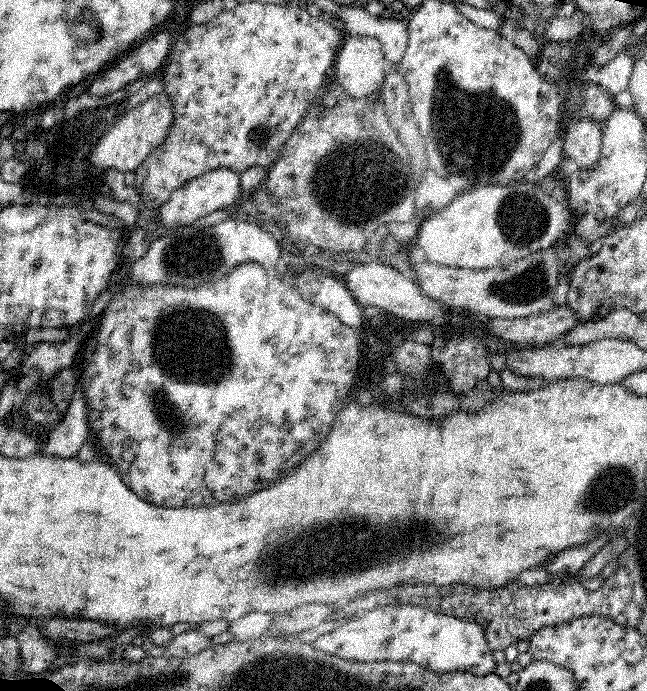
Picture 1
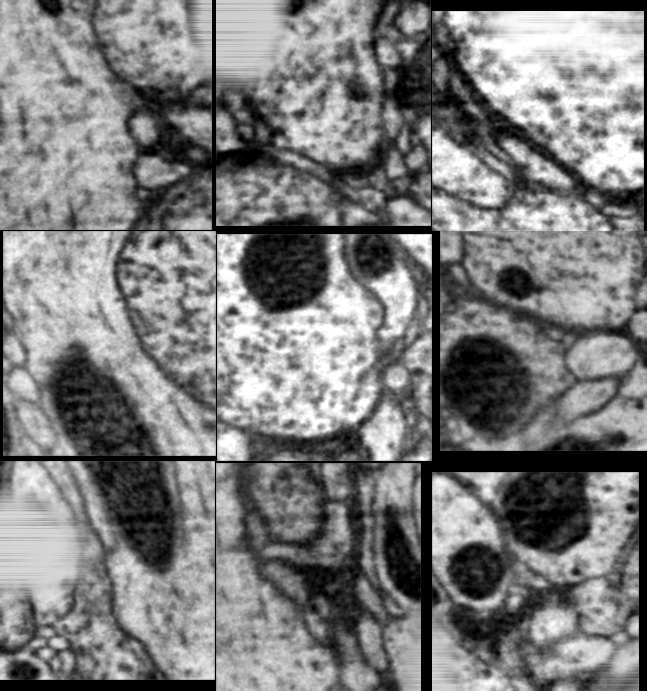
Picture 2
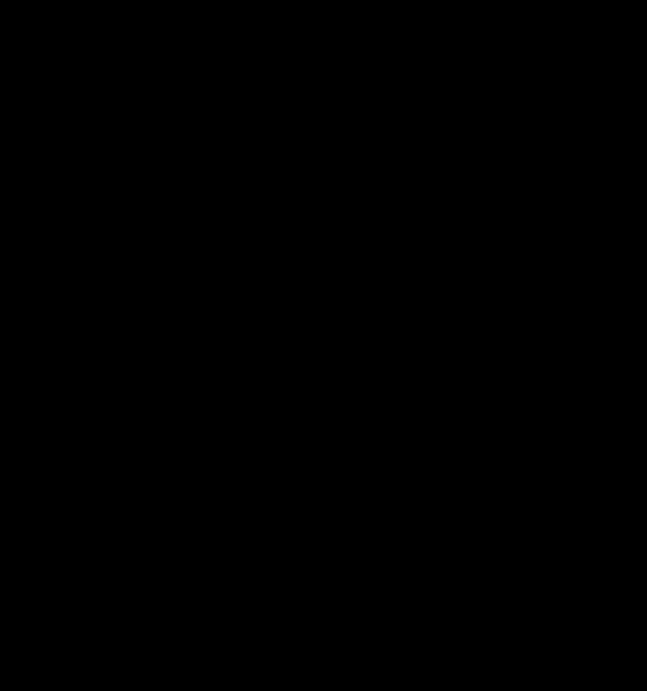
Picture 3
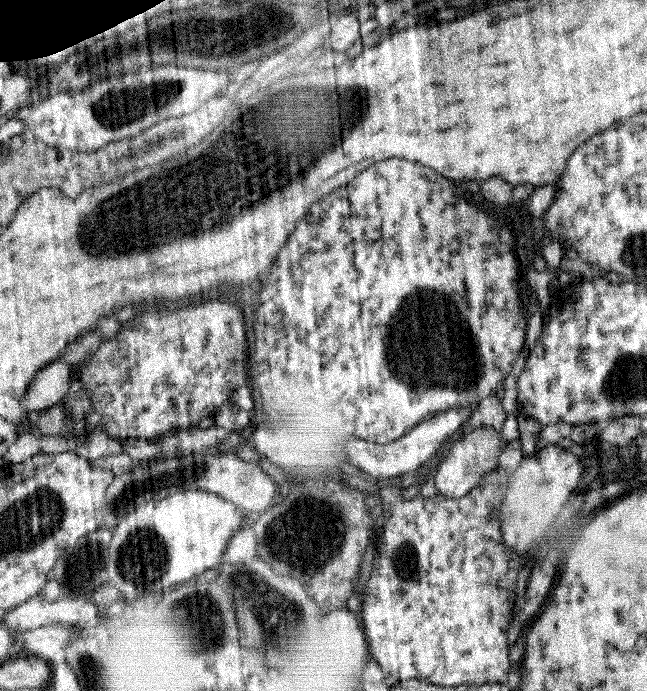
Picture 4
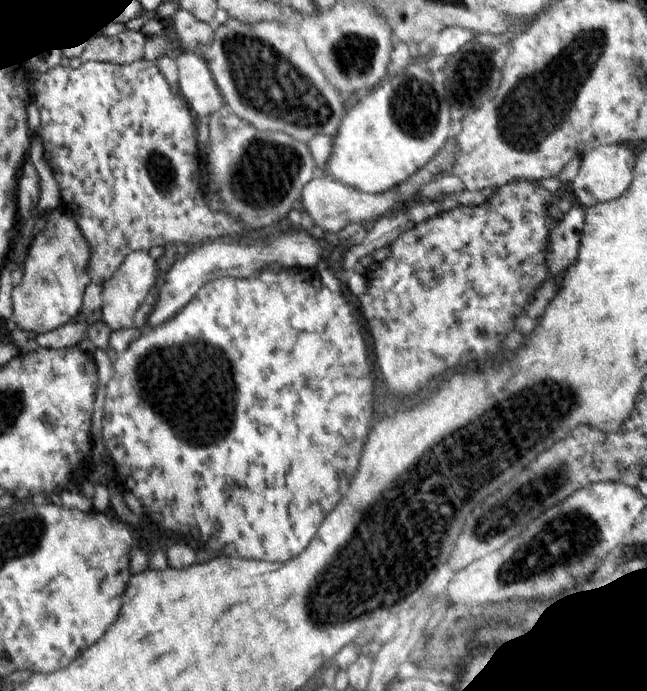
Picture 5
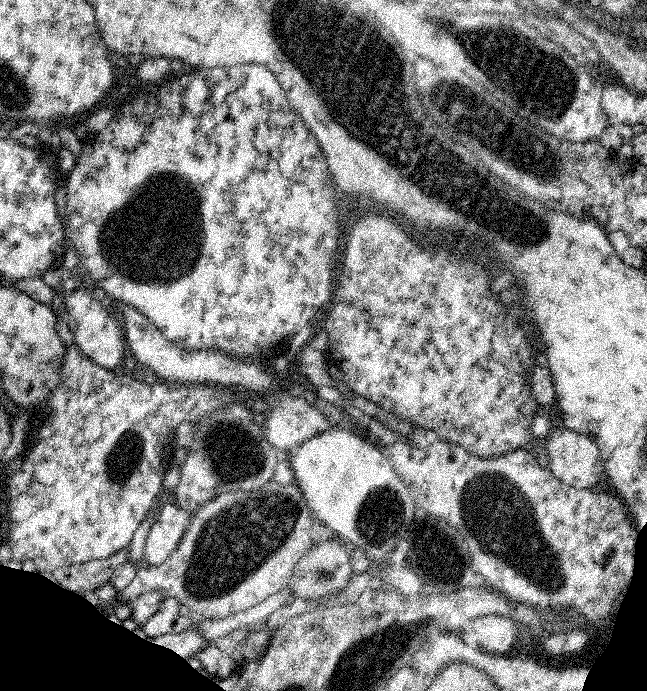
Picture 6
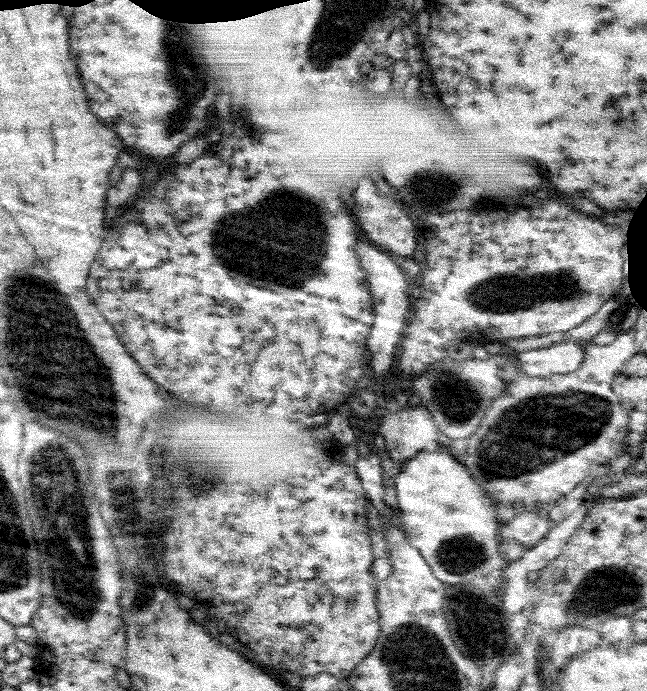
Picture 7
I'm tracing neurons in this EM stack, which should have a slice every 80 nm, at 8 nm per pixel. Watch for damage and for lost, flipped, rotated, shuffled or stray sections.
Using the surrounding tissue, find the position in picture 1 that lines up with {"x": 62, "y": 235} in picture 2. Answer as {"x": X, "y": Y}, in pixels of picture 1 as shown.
{"x": 108, "y": 551}

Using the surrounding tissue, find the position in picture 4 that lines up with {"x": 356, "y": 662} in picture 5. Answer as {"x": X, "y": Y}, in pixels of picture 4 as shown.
{"x": 353, "y": 39}

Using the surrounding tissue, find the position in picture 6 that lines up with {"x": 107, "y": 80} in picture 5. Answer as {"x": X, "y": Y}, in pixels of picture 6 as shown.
{"x": 74, "y": 542}

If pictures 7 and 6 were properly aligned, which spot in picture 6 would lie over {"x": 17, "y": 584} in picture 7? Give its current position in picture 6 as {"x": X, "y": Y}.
{"x": 562, "y": 109}

